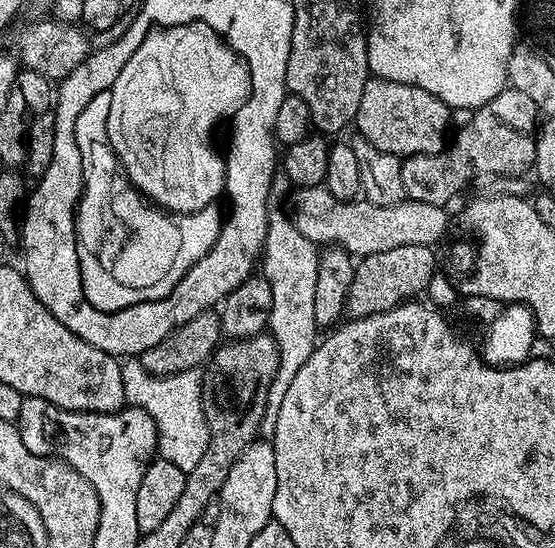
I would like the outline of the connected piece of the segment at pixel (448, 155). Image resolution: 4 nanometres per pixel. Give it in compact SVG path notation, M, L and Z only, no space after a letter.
M506 86L491 102L481 108L474 109L474 118L463 129L459 129L452 137L446 151L435 154L415 154L406 156L401 161L403 170L403 190L406 197L415 202L427 202L431 206L449 206L449 203L468 186L472 180L480 176L501 176L500 178L517 178L534 167L537 162L537 137L539 113L535 102L527 98L527 94L519 94L519 90Z

